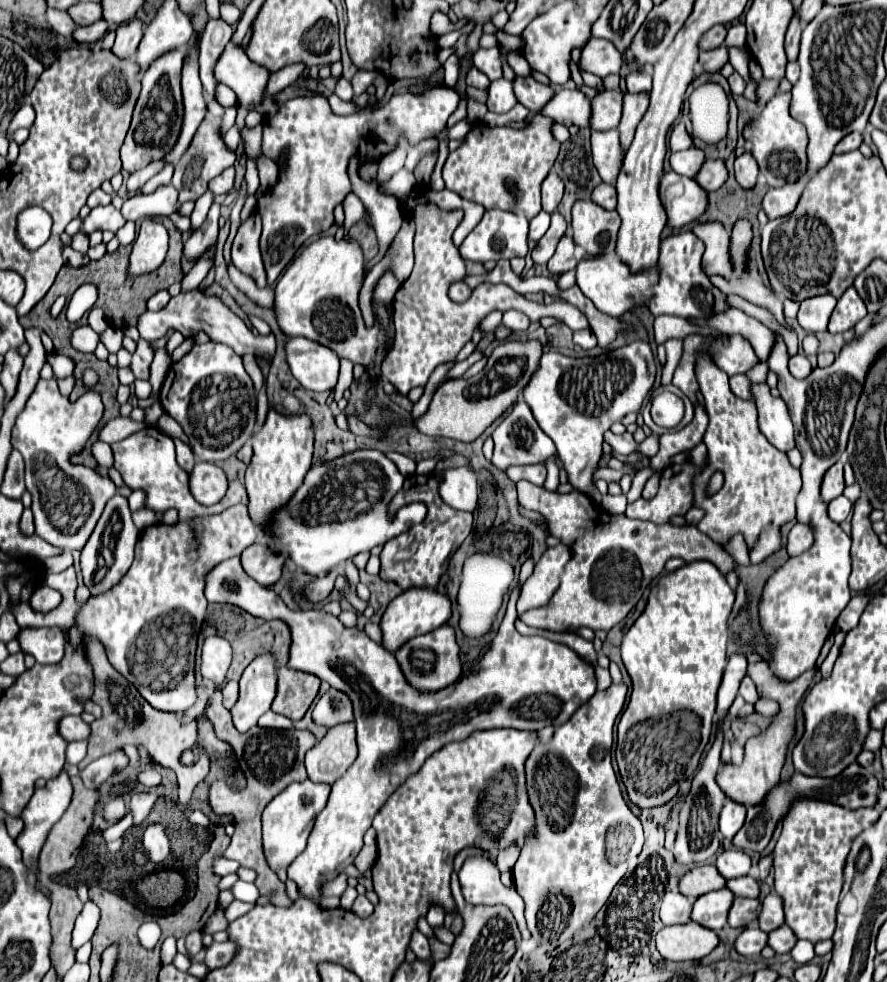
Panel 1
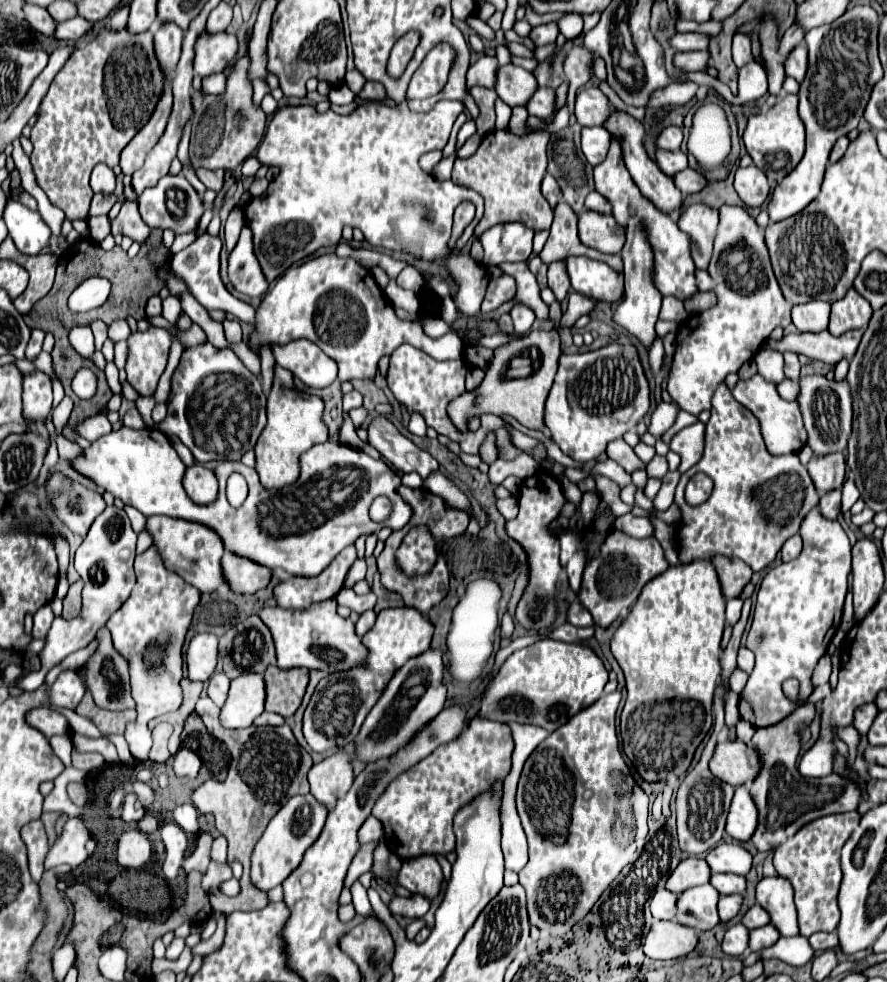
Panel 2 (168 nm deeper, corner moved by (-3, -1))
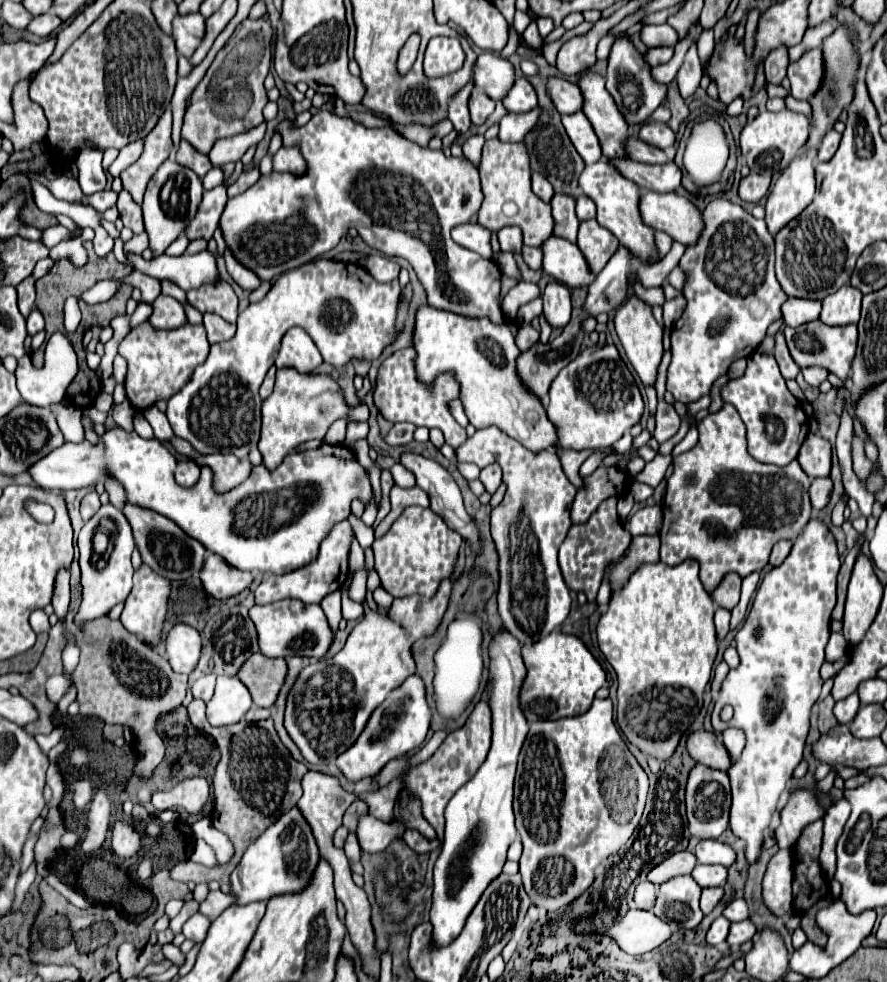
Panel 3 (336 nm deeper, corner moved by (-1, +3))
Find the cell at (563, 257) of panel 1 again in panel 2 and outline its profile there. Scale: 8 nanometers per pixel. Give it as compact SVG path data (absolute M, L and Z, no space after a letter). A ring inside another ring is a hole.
M556 261L548 265L548 287L554 291L558 301L564 301L570 291L570 279L566 277L564 261Z

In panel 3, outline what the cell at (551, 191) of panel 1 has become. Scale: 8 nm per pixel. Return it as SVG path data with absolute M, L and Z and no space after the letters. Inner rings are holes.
M532 173L532 191L542 199L542 201L550 201L552 199L552 195L554 195L554 189L552 189L552 185L548 183L548 179L544 177L544 175L540 175L540 173Z

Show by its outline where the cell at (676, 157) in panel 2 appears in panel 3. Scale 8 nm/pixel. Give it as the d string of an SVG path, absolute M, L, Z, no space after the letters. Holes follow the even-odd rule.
M628 137L626 139L626 155L634 161L640 161L640 163L666 163L668 157L664 151L640 141L638 137Z

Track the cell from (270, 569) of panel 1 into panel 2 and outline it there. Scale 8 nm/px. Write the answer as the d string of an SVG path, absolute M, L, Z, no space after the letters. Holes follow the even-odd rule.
M226 551L222 557L224 577L234 593L256 593L264 589L272 579L272 569L258 565L246 557Z

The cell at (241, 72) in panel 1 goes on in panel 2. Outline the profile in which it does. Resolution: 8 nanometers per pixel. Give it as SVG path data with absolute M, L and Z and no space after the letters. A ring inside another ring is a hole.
M202 33L202 37L196 43L196 57L194 57L194 71L204 79L214 73L228 73L230 65L238 59L240 41L236 35L230 33L218 33L208 37L208 33Z

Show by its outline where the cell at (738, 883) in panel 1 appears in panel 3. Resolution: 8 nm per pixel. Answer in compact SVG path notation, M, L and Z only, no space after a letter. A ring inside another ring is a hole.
M696 865L696 869L692 871L692 877L702 887L720 887L724 885L728 871L722 865Z

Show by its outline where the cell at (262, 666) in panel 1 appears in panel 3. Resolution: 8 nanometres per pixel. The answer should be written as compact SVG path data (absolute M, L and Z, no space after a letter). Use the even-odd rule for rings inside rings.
M218 677L212 699L206 703L208 723L214 727L238 723L246 711L252 707L252 697L248 689L238 681L238 677Z

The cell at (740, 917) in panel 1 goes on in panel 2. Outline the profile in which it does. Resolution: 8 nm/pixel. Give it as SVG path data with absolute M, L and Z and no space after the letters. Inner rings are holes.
M724 895L720 897L720 903L718 903L718 913L720 913L720 919L726 923L730 919L734 919L738 913L740 913L740 907L742 907L742 895Z

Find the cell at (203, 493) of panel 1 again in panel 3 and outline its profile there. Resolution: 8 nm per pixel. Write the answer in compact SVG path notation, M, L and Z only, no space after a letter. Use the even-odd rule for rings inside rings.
M178 461L174 475L180 487L192 487L200 477L200 469L198 465L194 465L194 461Z

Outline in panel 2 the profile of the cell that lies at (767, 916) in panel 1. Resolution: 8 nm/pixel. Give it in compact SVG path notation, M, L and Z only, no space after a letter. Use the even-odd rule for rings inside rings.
M754 905L754 907L748 909L748 913L744 915L742 923L744 923L748 929L758 929L758 927L770 923L770 915L768 915L768 911L766 911L764 907Z

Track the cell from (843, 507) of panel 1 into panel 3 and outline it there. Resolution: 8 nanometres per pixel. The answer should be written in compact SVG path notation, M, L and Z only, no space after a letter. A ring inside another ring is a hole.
M818 477L812 481L808 493L810 493L810 501L812 501L814 511L820 511L828 503L830 491L832 491L832 481L828 477Z

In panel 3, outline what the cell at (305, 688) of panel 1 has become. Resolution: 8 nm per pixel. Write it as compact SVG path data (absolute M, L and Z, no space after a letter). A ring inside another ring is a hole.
M252 653L236 675L250 691L252 701L258 707L270 709L286 677L284 659L268 659L262 653Z

